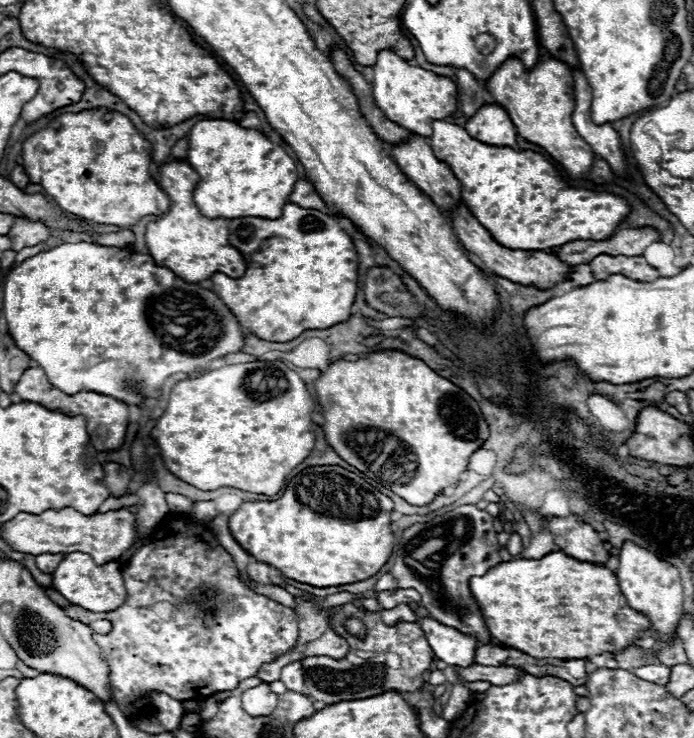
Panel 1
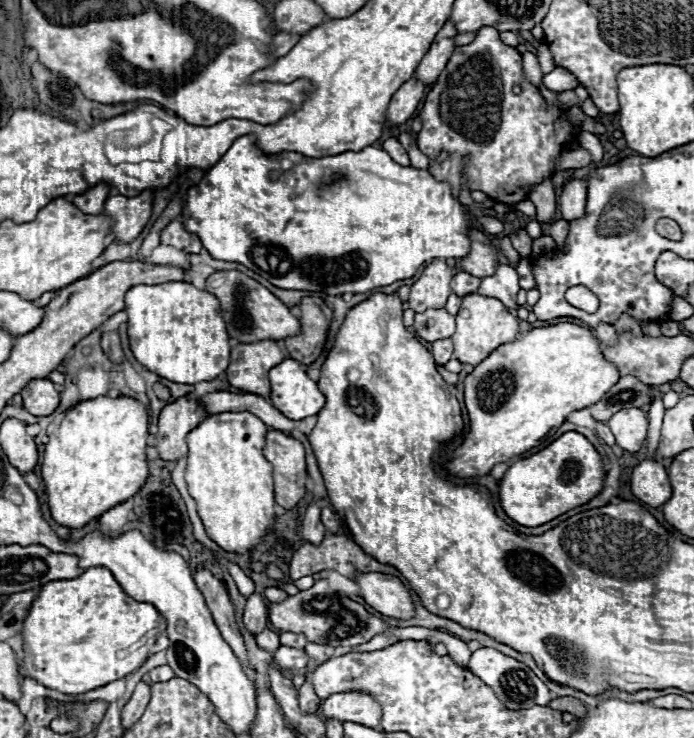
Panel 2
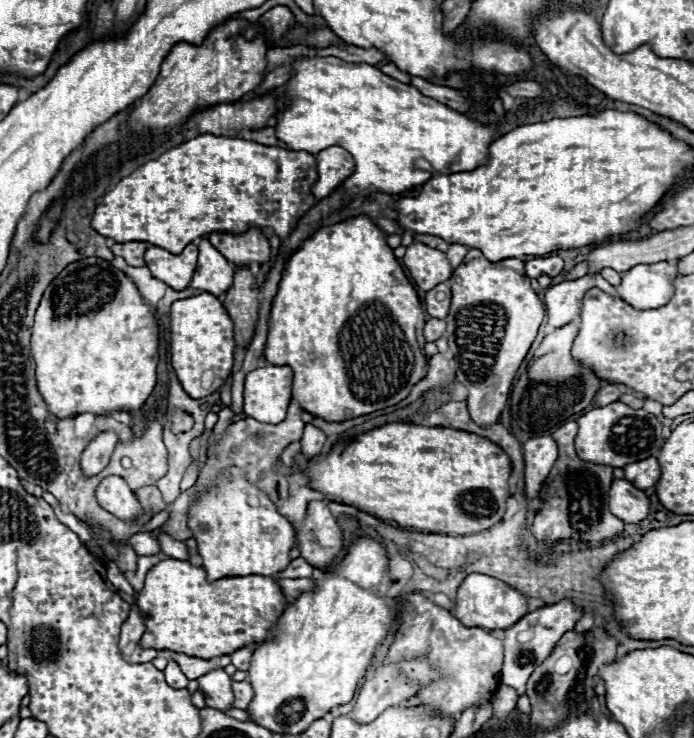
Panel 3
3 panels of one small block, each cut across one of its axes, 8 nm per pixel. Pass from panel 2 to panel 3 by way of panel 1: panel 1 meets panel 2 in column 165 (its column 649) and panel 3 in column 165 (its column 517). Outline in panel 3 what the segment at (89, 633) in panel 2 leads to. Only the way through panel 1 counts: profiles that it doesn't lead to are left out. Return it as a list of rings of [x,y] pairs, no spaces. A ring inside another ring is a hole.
[[[168,558],[148,570],[136,604],[146,622],[146,632],[140,642],[144,648],[172,650],[212,660],[232,654],[238,648],[270,640],[272,624],[286,610],[288,598],[270,576],[252,574],[208,582],[204,568],[186,560]]]

